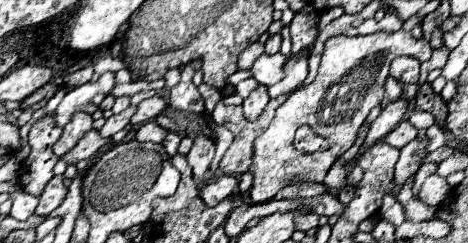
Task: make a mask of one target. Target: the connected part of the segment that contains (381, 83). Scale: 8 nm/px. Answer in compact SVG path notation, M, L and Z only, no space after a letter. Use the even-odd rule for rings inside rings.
M409 31L395 33L373 33L363 37L331 37L325 43L321 57L321 67L315 81L299 91L295 91L279 109L271 125L255 141L253 163L249 173L253 175L251 201L265 203L273 199L279 189L295 181L321 183L329 167L355 143L357 131L367 119L369 111L383 101L385 81L389 77L389 65L395 57L407 55L421 63L431 57L433 49L425 37L415 39ZM327 107L327 113L325 113ZM301 125L309 125L315 133L327 137L331 147L315 153L299 153L293 147L293 135Z

